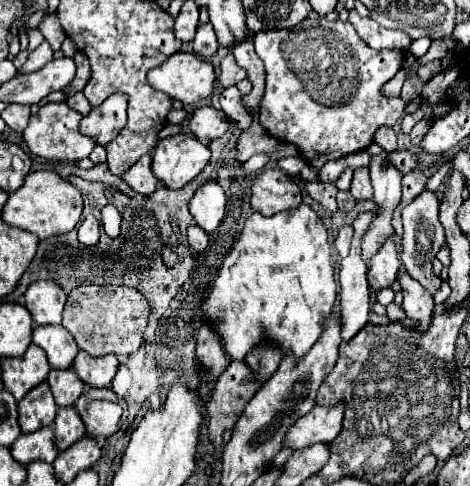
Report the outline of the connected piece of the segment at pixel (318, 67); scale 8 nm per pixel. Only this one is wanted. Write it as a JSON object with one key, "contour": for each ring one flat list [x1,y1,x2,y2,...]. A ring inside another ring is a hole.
{"contour":[[309,17,301,21,301,25,293,27,293,29,269,29,269,31,259,31,255,33,253,37,255,41,255,51,257,55,261,57,261,61,265,63,265,73,267,73,267,81,265,81,265,93,263,93,263,99,259,103,259,123,265,127,265,131,269,131,269,135,273,135,275,139,279,141,287,141,287,143,293,143,301,149,301,153,305,153,303,157,309,159,309,165,313,165,315,169,321,169,325,161,329,159,341,159,345,155,351,155,351,153,357,153,361,149,365,149,371,141,373,141,373,133,377,131,377,127,381,125,387,125,387,127,393,127,393,123,401,117,403,109,406,105,417,99,417,96,411,98,406,102,402,97,383,97,381,95,381,85,387,83,389,79,393,79,397,75,397,71,403,67,403,51,401,49,371,49,355,31,353,31,353,25,349,21,327,21,327,19,317,19,317,21,311,21]]}

